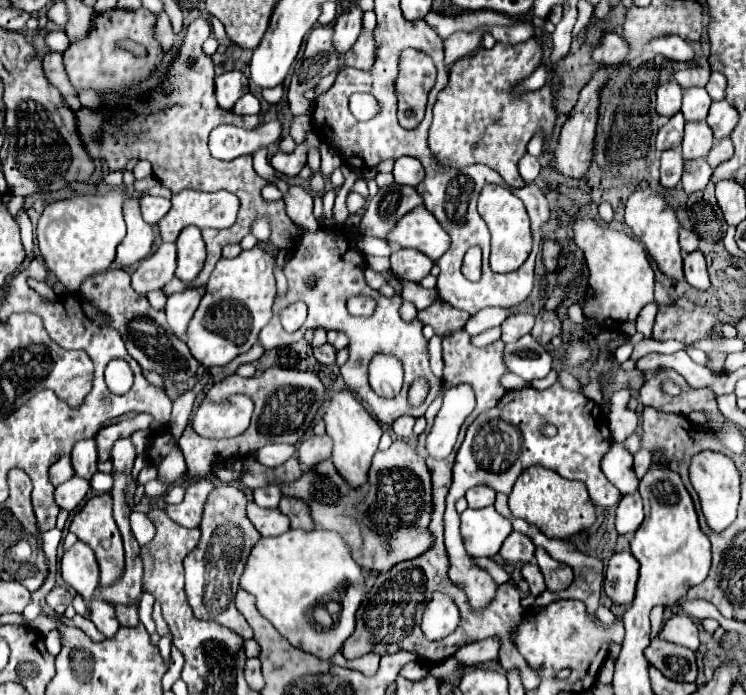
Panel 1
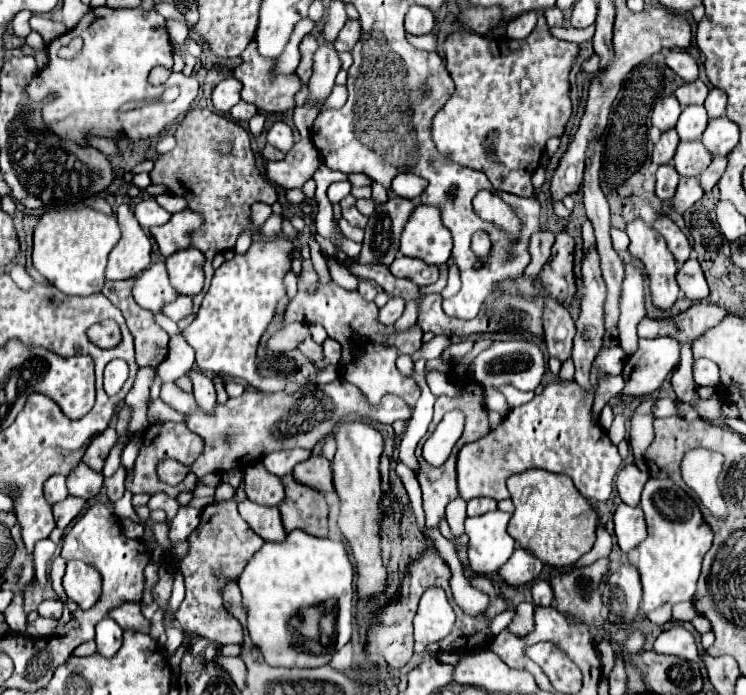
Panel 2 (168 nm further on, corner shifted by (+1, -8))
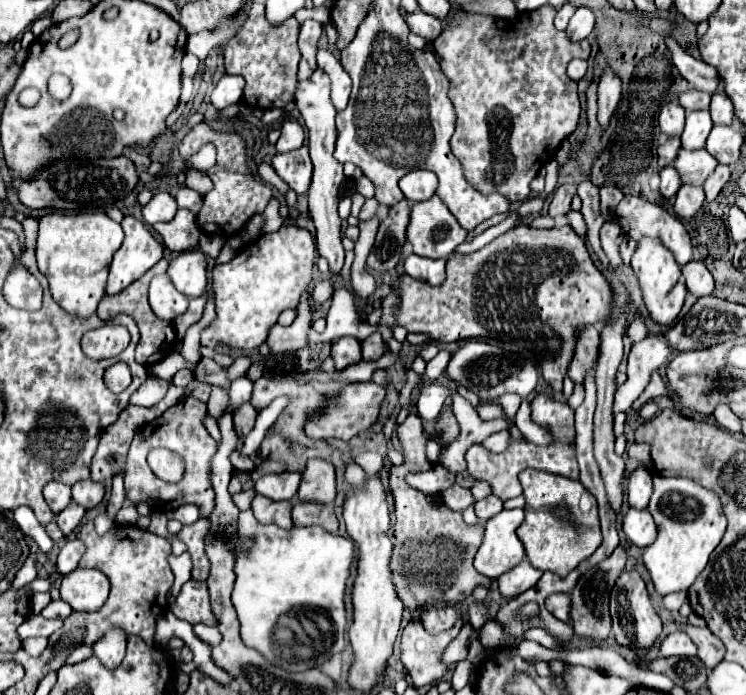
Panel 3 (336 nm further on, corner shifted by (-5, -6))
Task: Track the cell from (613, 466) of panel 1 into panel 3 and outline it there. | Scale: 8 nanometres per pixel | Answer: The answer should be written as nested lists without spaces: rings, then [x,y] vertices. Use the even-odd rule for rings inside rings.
[[[638,466],[628,478],[628,502],[630,506],[642,510],[648,506],[652,494],[652,476],[644,466]]]

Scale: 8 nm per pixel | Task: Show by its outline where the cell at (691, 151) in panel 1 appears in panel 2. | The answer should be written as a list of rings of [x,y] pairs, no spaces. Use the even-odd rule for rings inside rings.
[[[700,140],[694,142],[680,142],[676,156],[674,156],[674,166],[680,176],[694,176],[698,178],[704,168],[712,162],[712,154],[704,148]]]

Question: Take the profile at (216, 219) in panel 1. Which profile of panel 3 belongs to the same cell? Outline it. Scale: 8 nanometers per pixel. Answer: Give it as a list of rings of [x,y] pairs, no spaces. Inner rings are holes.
[[[178,210],[172,222],[154,224],[154,230],[162,236],[166,248],[172,252],[186,252],[198,248],[200,228],[190,210]]]

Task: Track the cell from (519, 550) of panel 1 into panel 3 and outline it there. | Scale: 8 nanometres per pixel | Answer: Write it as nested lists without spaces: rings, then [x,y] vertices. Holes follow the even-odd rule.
[[[522,560],[518,566],[514,566],[512,570],[508,570],[506,574],[502,574],[498,578],[500,594],[506,598],[516,598],[518,594],[536,586],[540,576],[542,576],[542,572],[538,568],[534,568],[528,560]]]

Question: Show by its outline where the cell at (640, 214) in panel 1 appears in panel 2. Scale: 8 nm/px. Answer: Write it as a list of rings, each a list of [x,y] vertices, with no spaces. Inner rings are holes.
[[[640,218],[632,220],[626,228],[628,236],[630,236],[630,246],[628,246],[628,252],[632,258],[640,260],[642,266],[644,266],[644,272],[646,272],[646,278],[648,278],[648,286],[650,286],[650,298],[652,298],[652,304],[660,310],[668,310],[672,308],[672,304],[676,302],[676,296],[678,296],[678,284],[676,284],[676,260],[672,256],[672,252],[668,250],[664,238],[654,232],[652,228],[646,226],[646,222],[642,222]]]

